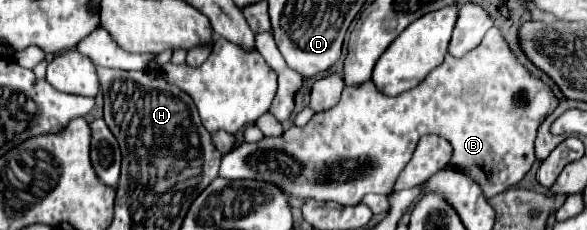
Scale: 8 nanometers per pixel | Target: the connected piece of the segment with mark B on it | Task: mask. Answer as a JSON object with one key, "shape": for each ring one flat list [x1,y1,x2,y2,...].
{"shape":[[493,27,493,29,487,31,485,39,481,41,481,45,479,45,477,49,469,51,469,53,467,53,465,57,461,57,461,59,455,59,455,57,447,55,445,61,443,61,443,65,439,65,435,71,431,71,431,73,425,77,425,81,421,81,421,83,419,83,415,89,411,89,411,91,405,91,405,93,401,93,401,95,397,95,397,97,389,97,389,95,383,95,381,91,377,91,375,85,373,85,371,81,367,81,367,83,363,83,363,85,359,85,359,87,345,87,345,89,343,89,343,95,341,95,341,99,339,99,339,103,337,103,333,109,329,109,329,111,323,111,323,113,313,115,311,121,309,121,305,127,301,127,301,129,299,129,299,127,289,127,281,137,265,137,265,139,259,141,259,143,241,143,239,147,235,147,231,153,227,153,227,155,221,159,219,177,225,177,225,179,253,179,253,181,273,183,275,187,281,187,281,191,285,191,285,195,287,195,289,199,299,197,299,199,305,199,305,201,313,199,313,201,333,201,333,203,339,203,339,205,357,205,357,203,361,203,361,199,363,199,365,195,369,195,369,193,391,195,393,185,395,185,399,173,401,173,401,171,405,169,405,165,409,163,409,157,413,155,413,151,415,151,415,147,417,147,421,135,439,135,439,137,447,139,447,141,451,143,451,147,453,147,453,155,451,155,449,165,451,165,453,169,461,171,463,175,469,175,477,185,481,185,483,195,485,195,487,199,491,199,493,195,497,195,497,193,509,189,511,185,519,183,519,181,525,177,525,173,533,167,533,163,535,163,533,143,535,143,537,127,539,127,541,121,557,107,557,103,559,103,559,101,557,101,557,97,551,93,551,89,549,89,543,81,539,81,539,79,535,79,535,77,529,75,529,71,527,71,527,69,517,61,517,57,509,51,509,47,507,47,507,43,503,41,499,29]]}

